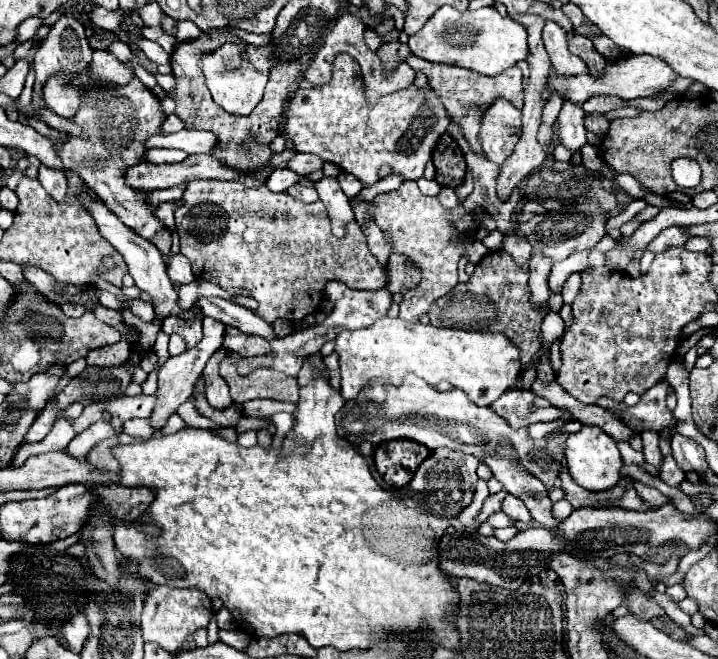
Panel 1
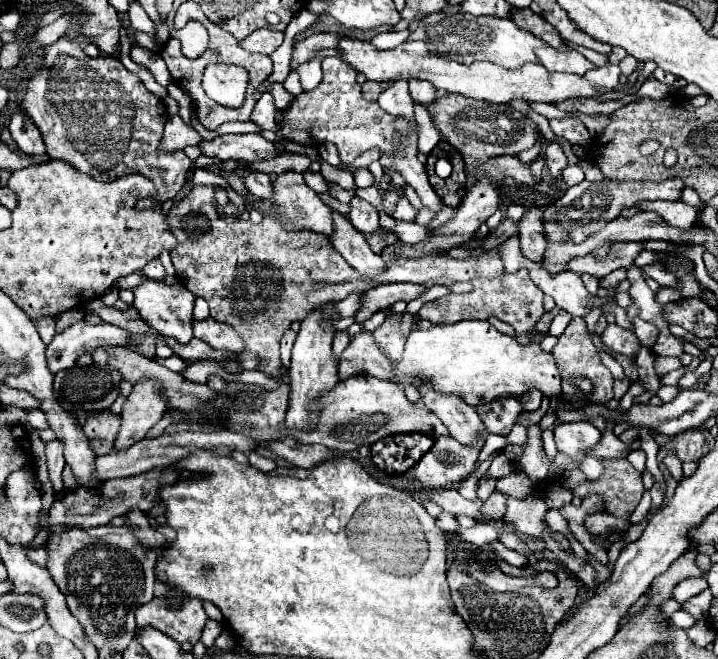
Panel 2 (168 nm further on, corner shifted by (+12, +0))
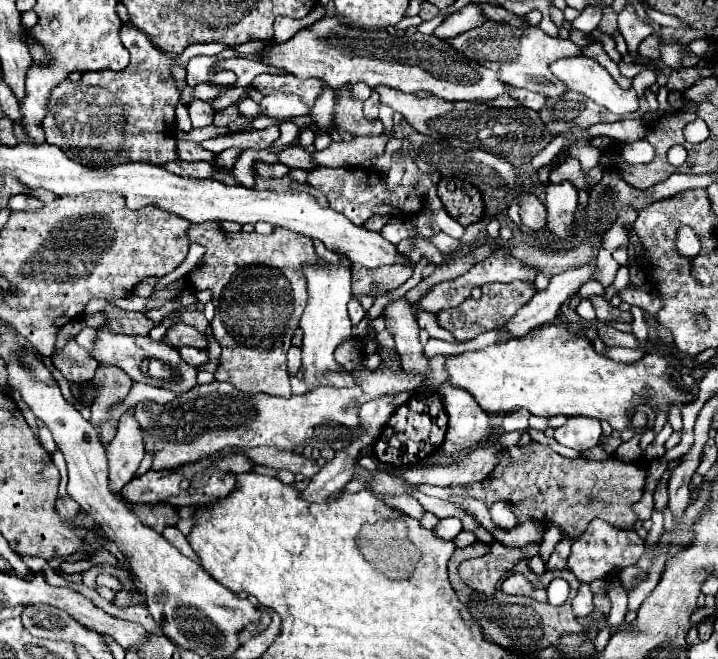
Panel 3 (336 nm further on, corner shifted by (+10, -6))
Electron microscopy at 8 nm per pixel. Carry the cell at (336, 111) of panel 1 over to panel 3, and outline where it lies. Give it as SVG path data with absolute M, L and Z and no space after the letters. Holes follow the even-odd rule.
M342 85L338 89L338 101L334 103L334 127L352 133L352 137L382 135L382 121L364 117L362 101L352 97L350 85Z

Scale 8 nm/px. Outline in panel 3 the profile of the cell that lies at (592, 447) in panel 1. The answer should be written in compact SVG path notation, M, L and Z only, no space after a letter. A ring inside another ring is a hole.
M570 417L564 427L554 431L554 439L564 447L596 447L600 435L602 427L594 417Z

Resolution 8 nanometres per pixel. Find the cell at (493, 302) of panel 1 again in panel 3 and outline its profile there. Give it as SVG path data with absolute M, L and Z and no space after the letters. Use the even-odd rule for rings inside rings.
M514 281L514 283L486 283L482 285L482 297L476 301L472 297L468 297L464 303L460 303L458 307L452 309L444 309L438 311L436 319L440 323L440 327L444 327L446 331L450 331L456 339L474 339L476 335L490 331L494 327L502 327L506 325L520 307L524 307L532 297L534 297L536 289L530 285L530 281Z

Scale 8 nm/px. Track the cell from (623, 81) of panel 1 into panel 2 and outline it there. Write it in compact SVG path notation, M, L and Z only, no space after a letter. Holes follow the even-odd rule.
M340 39L338 43L338 53L340 59L362 73L368 81L410 81L410 79L424 79L430 81L440 93L456 93L462 97L472 97L472 99L482 99L488 103L508 103L514 99L524 99L524 101L544 101L544 103L554 103L562 99L574 99L574 97L598 97L600 93L594 91L594 87L604 87L606 91L612 91L618 85L620 77L620 67L618 65L608 65L594 69L586 73L584 77L580 75L568 75L568 73L552 73L544 69L542 65L528 63L518 69L504 69L496 67L490 63L476 61L472 65L464 65L458 61L444 59L436 53L430 53L424 41L404 41L402 45L394 49L376 49L370 41L362 39Z

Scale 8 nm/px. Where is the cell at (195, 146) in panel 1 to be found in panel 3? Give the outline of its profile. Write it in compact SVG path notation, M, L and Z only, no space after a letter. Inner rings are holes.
M288 147L288 149L282 149L276 153L278 155L278 163L284 163L286 167L290 169L306 169L306 171L312 171L310 167L310 153L304 151L302 147Z

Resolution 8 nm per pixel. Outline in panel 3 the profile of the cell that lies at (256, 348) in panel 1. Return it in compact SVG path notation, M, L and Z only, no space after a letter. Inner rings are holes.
M176 323L172 325L166 335L164 335L164 341L170 345L170 347L178 347L178 345L190 345L190 347L196 347L196 349L208 349L208 335L206 333L200 333L198 329L194 329L192 325L186 325L186 323Z

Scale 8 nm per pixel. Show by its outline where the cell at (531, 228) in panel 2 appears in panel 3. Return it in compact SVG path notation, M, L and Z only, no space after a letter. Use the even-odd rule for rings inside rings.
M528 195L520 201L520 217L522 225L526 225L530 231L546 229L546 207L534 195Z

